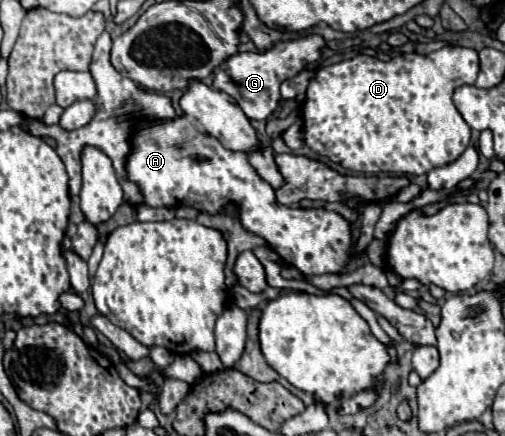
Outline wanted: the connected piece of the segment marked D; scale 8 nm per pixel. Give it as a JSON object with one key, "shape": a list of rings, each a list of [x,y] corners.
{"shape":[[[447,45],[439,51],[433,51],[429,55],[419,55],[419,53],[403,53],[397,55],[389,61],[379,61],[378,58],[368,55],[357,55],[349,61],[341,61],[329,67],[323,67],[315,73],[315,77],[309,81],[307,93],[305,93],[305,101],[301,105],[301,113],[303,113],[303,129],[305,129],[305,143],[321,157],[329,159],[331,163],[339,163],[343,169],[353,171],[353,173],[365,173],[365,175],[377,175],[377,173],[399,173],[399,175],[425,175],[435,167],[447,165],[451,161],[455,161],[469,145],[471,139],[471,129],[465,123],[465,119],[461,117],[461,113],[457,111],[457,107],[453,105],[453,93],[457,87],[461,85],[473,85],[479,73],[479,57],[475,53],[475,49],[469,47],[455,47],[455,45]]]}

